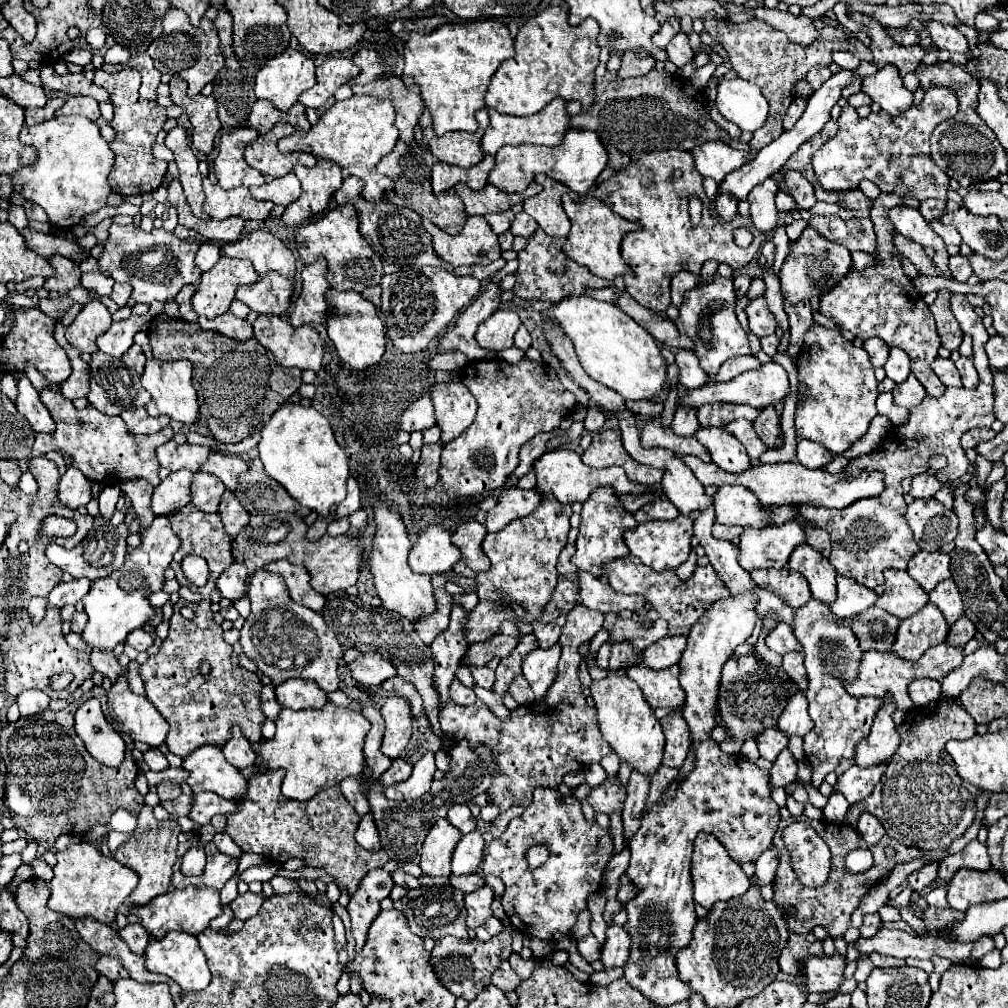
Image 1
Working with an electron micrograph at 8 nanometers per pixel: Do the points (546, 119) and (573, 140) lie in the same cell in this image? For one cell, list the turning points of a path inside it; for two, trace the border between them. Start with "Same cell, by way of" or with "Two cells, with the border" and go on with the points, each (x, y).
Two cells, with the border (494, 156), (500, 147), (505, 147), (506, 145), (532, 144), (555, 147), (558, 143), (562, 142), (563, 136), (569, 129)

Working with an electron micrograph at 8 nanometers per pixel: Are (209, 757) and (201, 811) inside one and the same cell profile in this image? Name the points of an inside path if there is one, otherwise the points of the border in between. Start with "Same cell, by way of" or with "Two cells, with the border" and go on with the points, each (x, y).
Two cells, with the border (194, 794), (212, 792), (216, 795), (220, 795), (220, 797), (223, 797), (224, 799), (242, 798)

